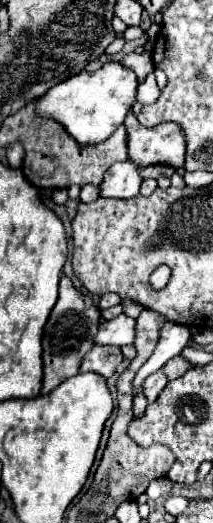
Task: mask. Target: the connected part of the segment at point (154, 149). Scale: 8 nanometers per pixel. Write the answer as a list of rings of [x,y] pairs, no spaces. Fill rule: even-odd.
[[[132,110],[124,118],[124,126],[128,132],[126,146],[128,158],[144,168],[150,164],[164,164],[182,168],[184,164],[184,134],[178,124],[160,124],[156,128],[144,128]]]

